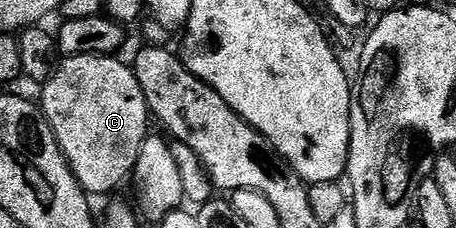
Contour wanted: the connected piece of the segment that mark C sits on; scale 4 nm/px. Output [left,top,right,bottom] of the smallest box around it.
[39,55,151,197]

